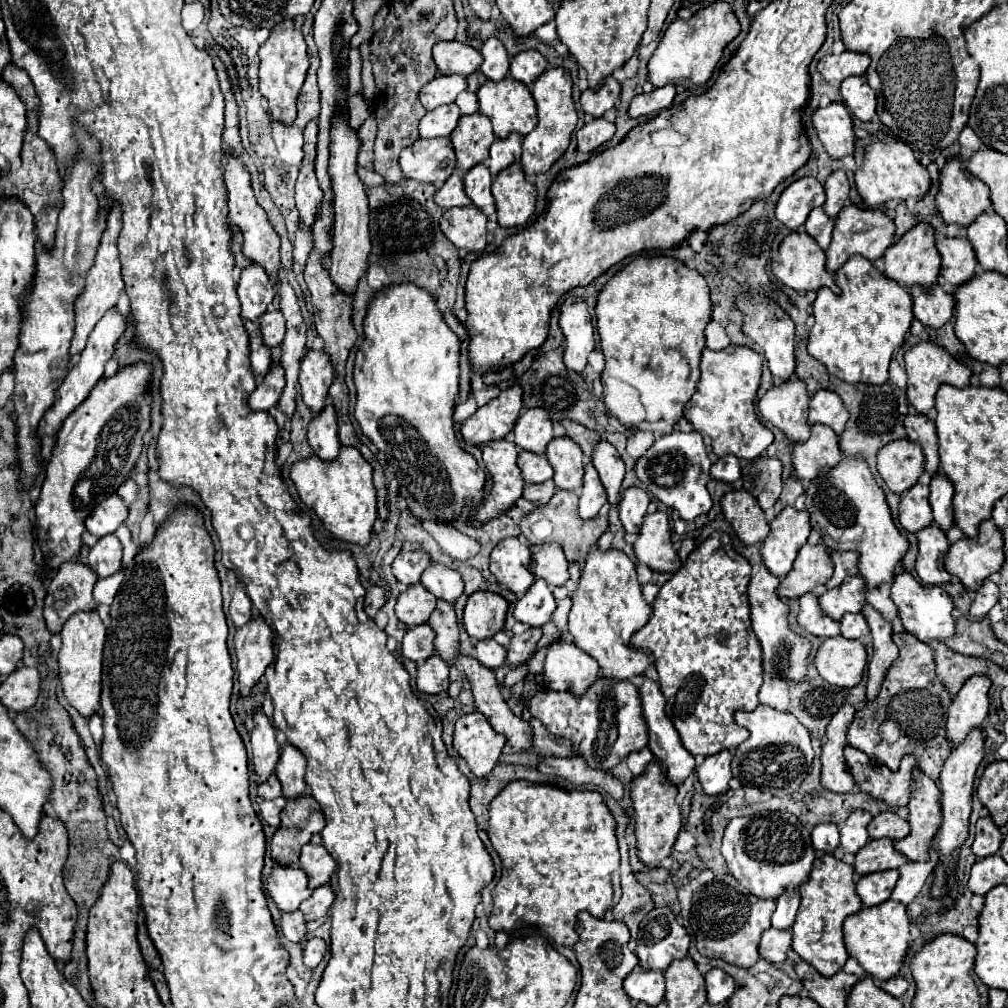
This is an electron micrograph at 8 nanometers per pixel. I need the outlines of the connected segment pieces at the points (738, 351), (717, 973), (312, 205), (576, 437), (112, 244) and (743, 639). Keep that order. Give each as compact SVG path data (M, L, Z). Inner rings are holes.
M729 345L723 351L703 349L699 363L701 381L695 395L685 405L685 417L695 431L711 437L711 449L715 455L725 455L711 465L711 477L717 481L735 483L741 477L739 459L757 459L773 443L773 433L759 423L755 413L755 397L761 383L761 361L761 355L749 347Z
M711 969L705 975L707 981L707 1003L717 1005L727 1001L735 991L735 981L723 969Z
M313 119L305 131L305 157L301 163L299 179L297 179L297 195L295 195L295 205L299 211L299 221L305 227L311 227L315 217L319 215L319 201L323 201L323 191L319 189L317 177L315 177L315 145L317 145L317 119Z
M561 421L561 425L565 427L567 435L583 449L583 453L585 453L587 457L591 457L591 451L593 451L593 447L595 447L595 443L599 441L599 433L587 429L587 427L583 427L583 425L575 423L575 421Z
M113 201L111 205L111 213L109 213L109 221L107 221L107 229L103 233L97 257L95 257L95 265L91 267L91 271L87 273L87 289L83 291L83 295L77 299L77 309L75 309L75 335L71 341L71 355L77 355L85 349L87 343L87 335L93 331L93 327L97 325L97 321L103 317L103 313L111 307L115 307L119 291L123 289L123 279L121 279L121 263L119 263L119 253L117 253L117 237L121 231L121 207L117 201Z
M715 531L695 551L691 551L685 565L665 581L655 597L651 619L631 637L631 645L635 649L653 653L661 693L667 699L665 713L671 717L685 749L691 755L715 755L723 749L737 747L749 737L747 729L733 721L733 713L737 709L755 709L759 705L757 693L763 683L761 649L751 629L751 605L747 597L749 579L749 561L723 545L721 533Z

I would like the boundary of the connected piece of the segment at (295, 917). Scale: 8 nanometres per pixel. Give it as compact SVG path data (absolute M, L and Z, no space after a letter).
M293 911L293 913L283 913L281 915L281 925L279 925L283 937L287 937L293 943L299 943L305 937L305 919L301 911Z

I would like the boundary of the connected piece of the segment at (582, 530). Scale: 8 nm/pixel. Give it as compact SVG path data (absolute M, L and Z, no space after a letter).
M557 491L553 499L547 503L547 507L535 509L533 513L525 515L521 519L521 531L529 545L547 545L557 543L563 547L563 553L569 561L585 559L585 555L591 551L591 547L597 545L597 539L607 531L607 515L601 513L593 519L581 519L575 505L575 493L573 491Z

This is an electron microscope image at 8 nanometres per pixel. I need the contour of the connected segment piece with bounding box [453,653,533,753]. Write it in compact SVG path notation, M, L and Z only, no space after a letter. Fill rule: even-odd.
M457 653L455 661L453 661L453 667L457 667L461 671L461 675L469 681L471 685L471 693L475 697L475 707L479 713L483 713L487 717L487 721L491 723L491 727L499 733L499 735L505 735L507 743L503 747L503 753L517 753L517 751L523 751L523 749L529 749L531 747L531 739L533 739L533 729L529 723L525 723L521 717L515 717L511 713L511 709L507 707L507 701L503 699L503 695L499 693L499 685L497 685L497 679L495 679L495 673L483 665L479 665L477 659L469 657L469 655L463 655L463 653Z

